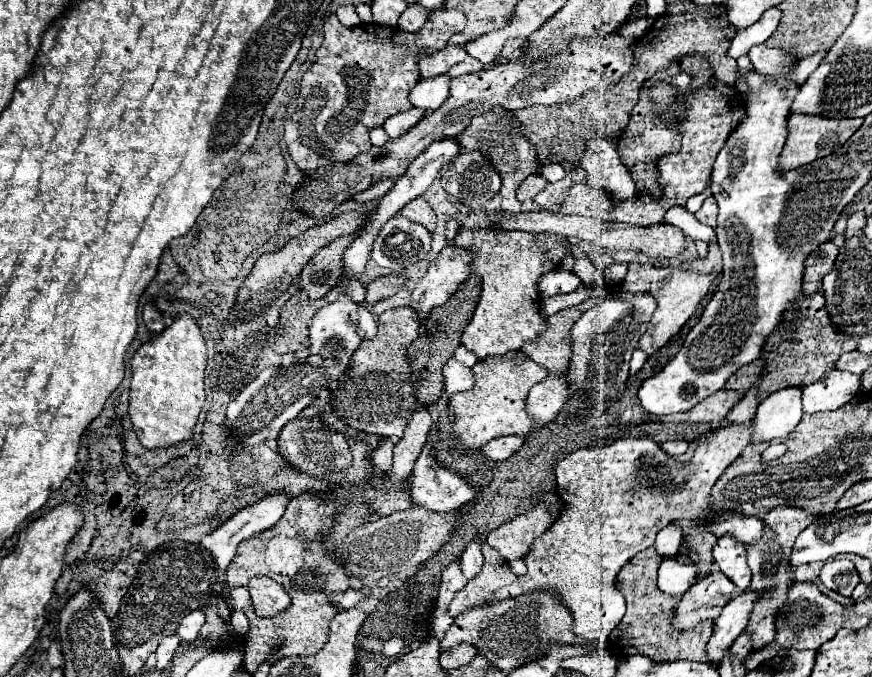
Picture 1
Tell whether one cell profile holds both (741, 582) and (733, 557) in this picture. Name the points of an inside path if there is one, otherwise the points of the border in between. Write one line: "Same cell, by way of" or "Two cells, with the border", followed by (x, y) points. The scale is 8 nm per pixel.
Same cell, by way of (739, 582), (735, 568)

